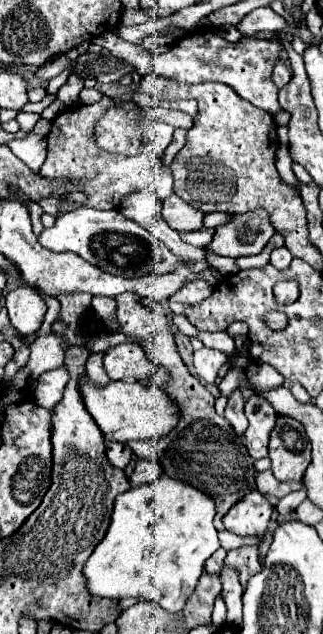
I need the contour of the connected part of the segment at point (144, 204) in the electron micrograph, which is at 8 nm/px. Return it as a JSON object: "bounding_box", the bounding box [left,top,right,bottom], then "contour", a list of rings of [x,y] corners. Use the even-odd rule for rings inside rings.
{"bounding_box":[119,190,209,272],"contour":[[[149,190],[127,194],[127,198],[123,198],[123,202],[119,206],[119,212],[125,214],[127,218],[133,218],[143,228],[147,228],[155,238],[165,242],[165,246],[171,248],[173,254],[183,256],[191,262],[197,262],[197,264],[191,266],[191,270],[201,272],[209,266],[205,262],[205,256],[203,256],[201,248],[185,244],[181,240],[181,236],[167,226],[167,222],[161,216],[161,200],[157,196],[153,196]]]}

